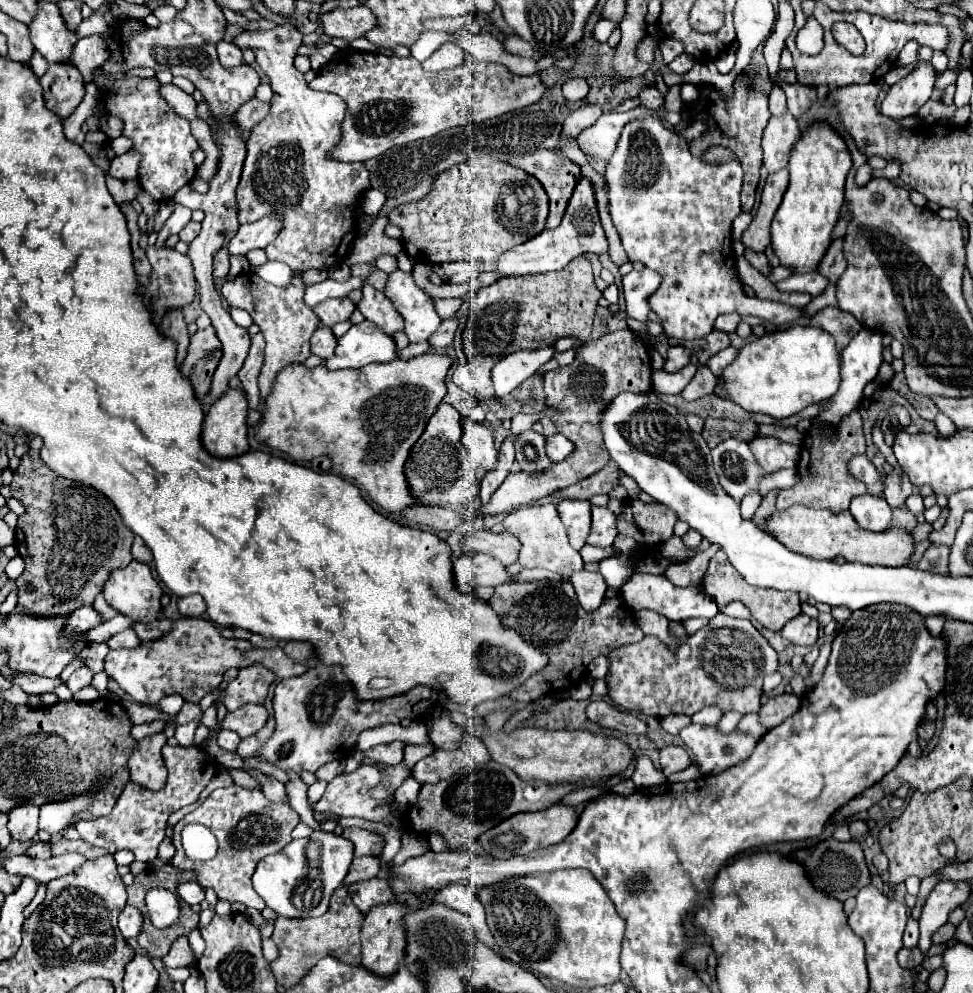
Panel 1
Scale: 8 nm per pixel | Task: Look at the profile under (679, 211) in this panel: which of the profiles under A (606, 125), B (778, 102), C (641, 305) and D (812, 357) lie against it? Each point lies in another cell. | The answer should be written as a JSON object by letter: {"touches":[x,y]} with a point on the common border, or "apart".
{"A":{"touches":[620,134]},"B":"apart","C":{"touches":[657,287]},"D":{"touches":[788,324]}}

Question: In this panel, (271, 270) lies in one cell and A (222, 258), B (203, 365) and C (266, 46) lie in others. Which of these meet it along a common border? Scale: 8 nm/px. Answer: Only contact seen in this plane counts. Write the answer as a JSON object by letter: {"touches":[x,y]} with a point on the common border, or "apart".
{"A":"apart","B":"apart","C":{"touches":[284,263]}}

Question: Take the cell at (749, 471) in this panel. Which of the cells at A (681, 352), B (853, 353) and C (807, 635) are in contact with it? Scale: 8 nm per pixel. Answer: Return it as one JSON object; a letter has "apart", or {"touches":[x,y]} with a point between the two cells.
{"A":"apart","B":"apart","C":"apart"}

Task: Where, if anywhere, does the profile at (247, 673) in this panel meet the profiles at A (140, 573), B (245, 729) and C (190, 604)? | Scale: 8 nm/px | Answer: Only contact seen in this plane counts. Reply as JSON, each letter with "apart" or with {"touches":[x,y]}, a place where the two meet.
{"A":"apart","B":{"touches":[244,704]},"C":"apart"}

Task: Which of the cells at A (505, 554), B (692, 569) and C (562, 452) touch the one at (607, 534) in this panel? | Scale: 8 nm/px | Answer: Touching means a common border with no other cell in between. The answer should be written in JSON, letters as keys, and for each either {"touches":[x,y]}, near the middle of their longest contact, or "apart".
{"A":"apart","B":"apart","C":"apart"}

